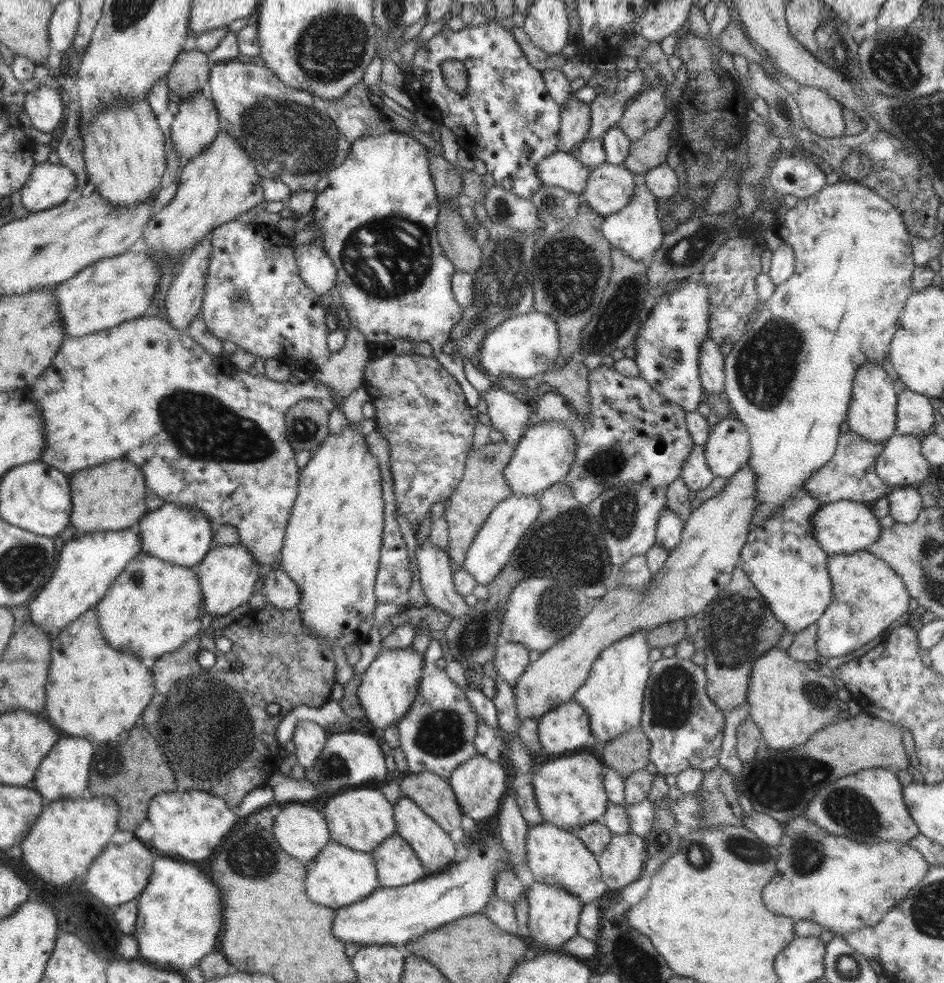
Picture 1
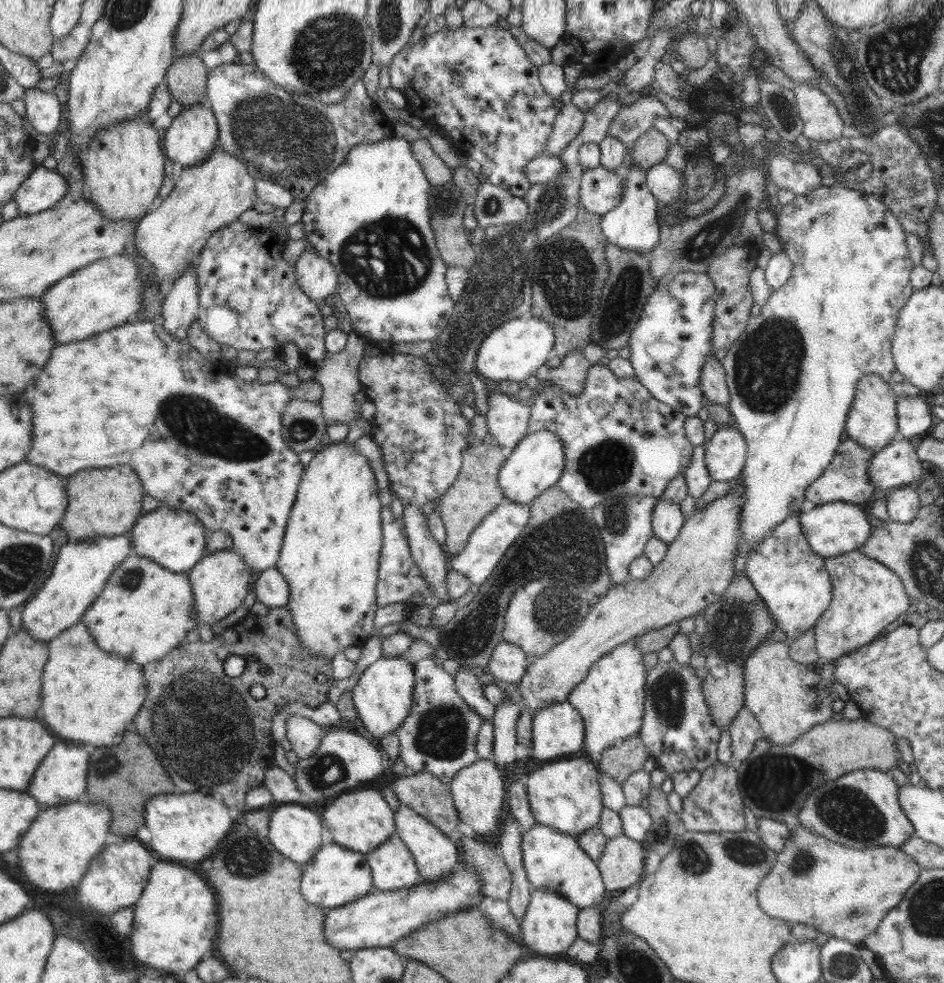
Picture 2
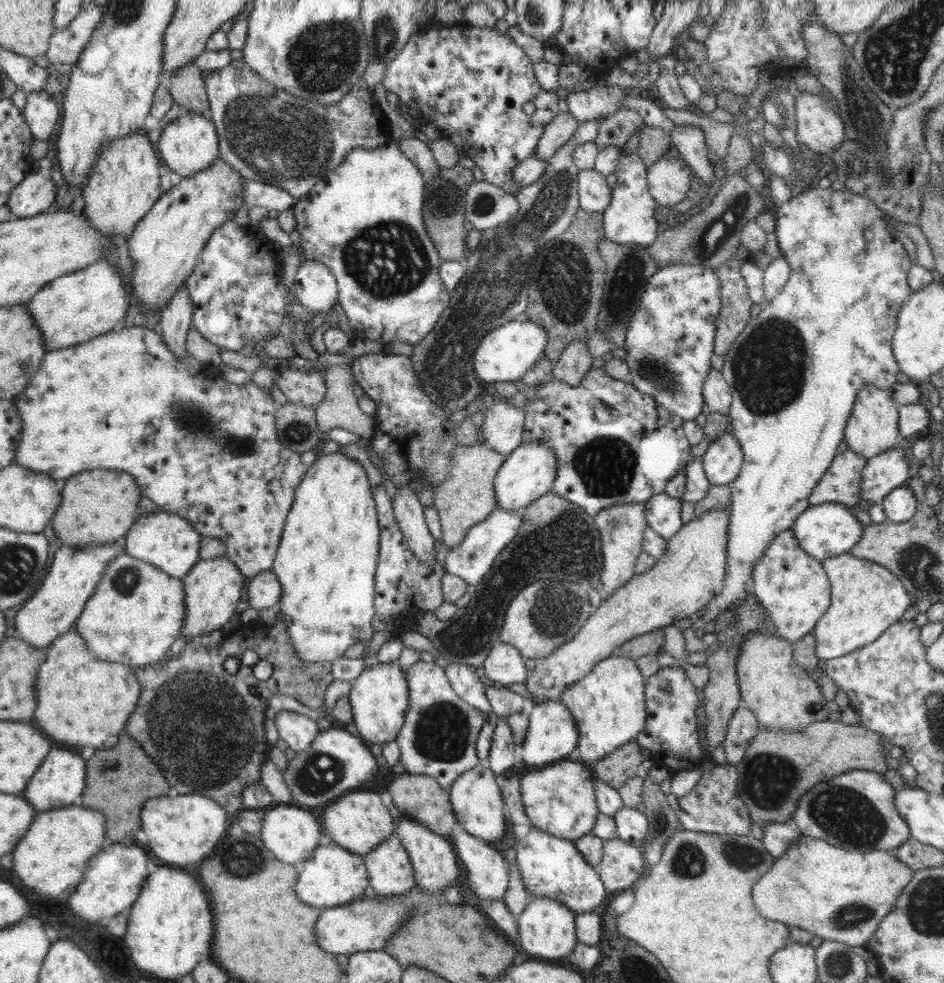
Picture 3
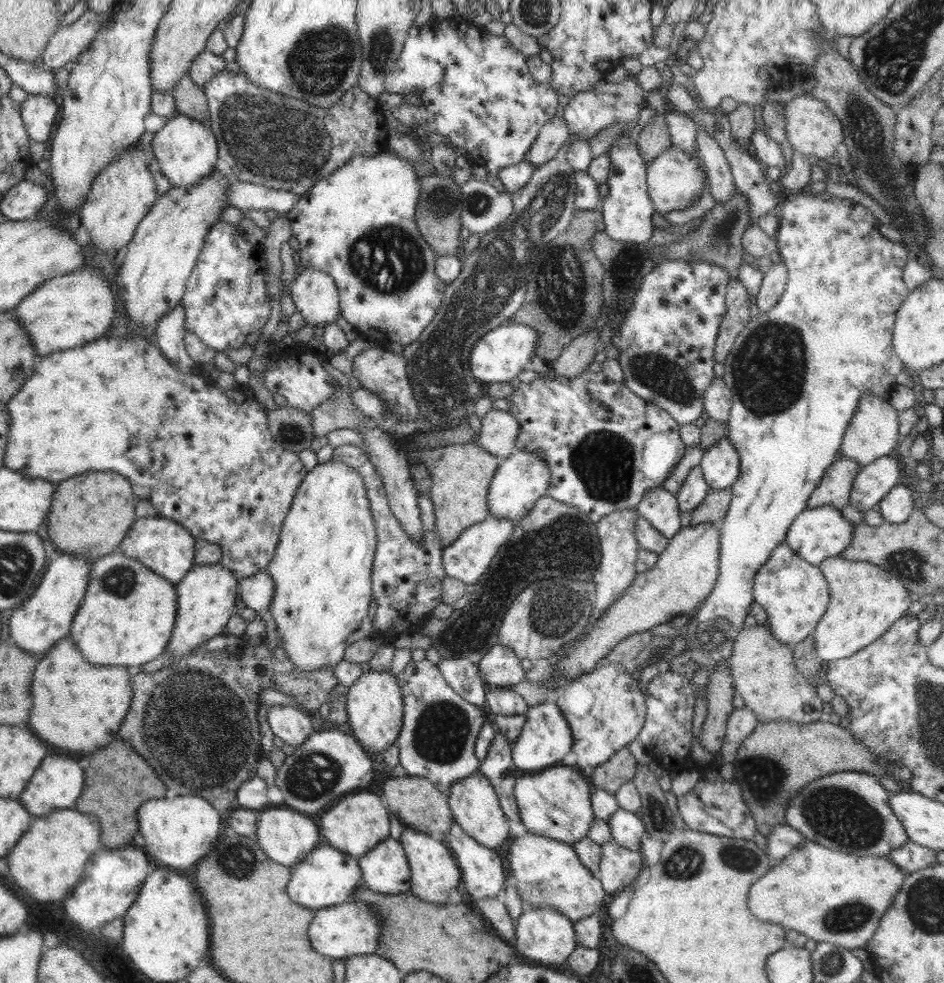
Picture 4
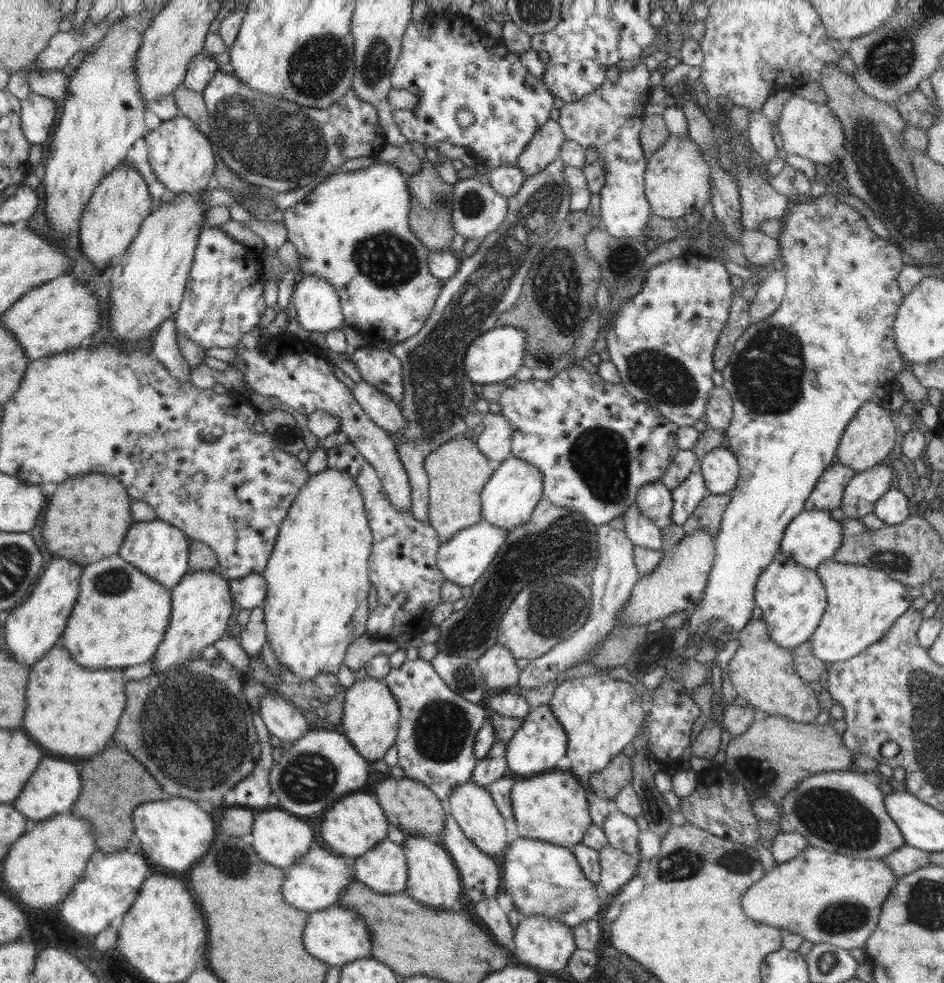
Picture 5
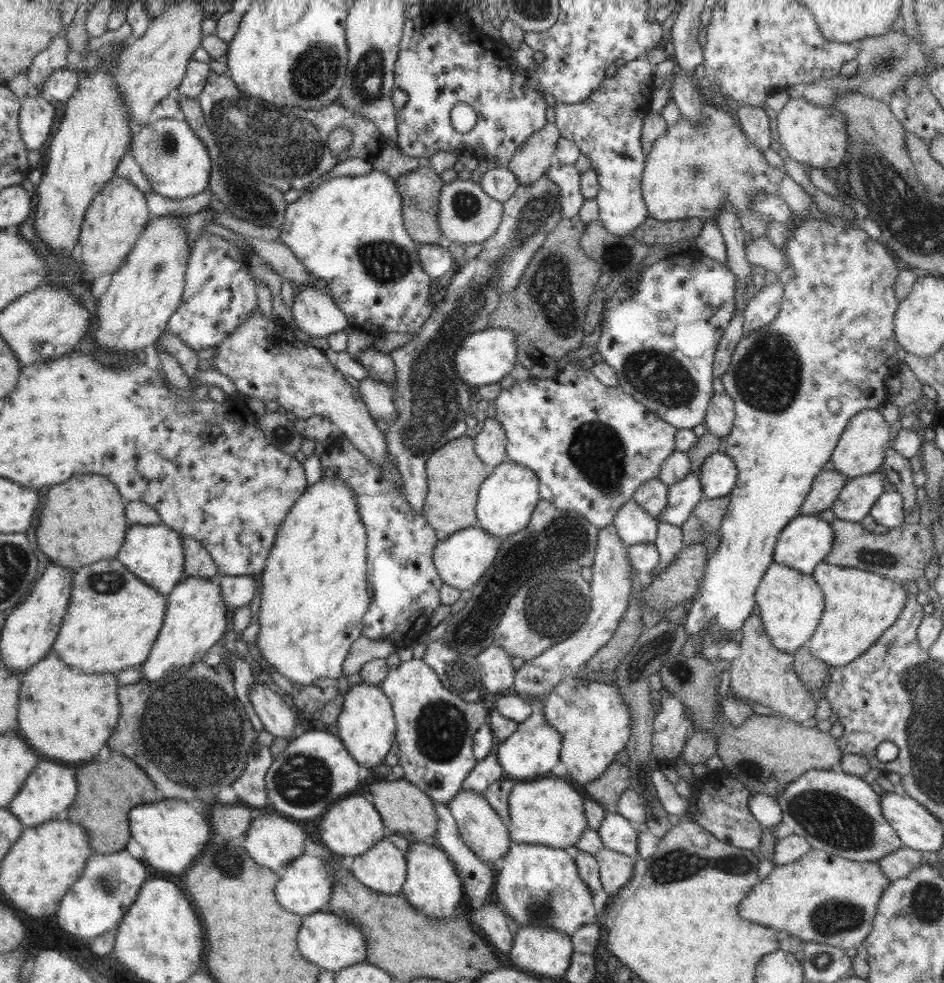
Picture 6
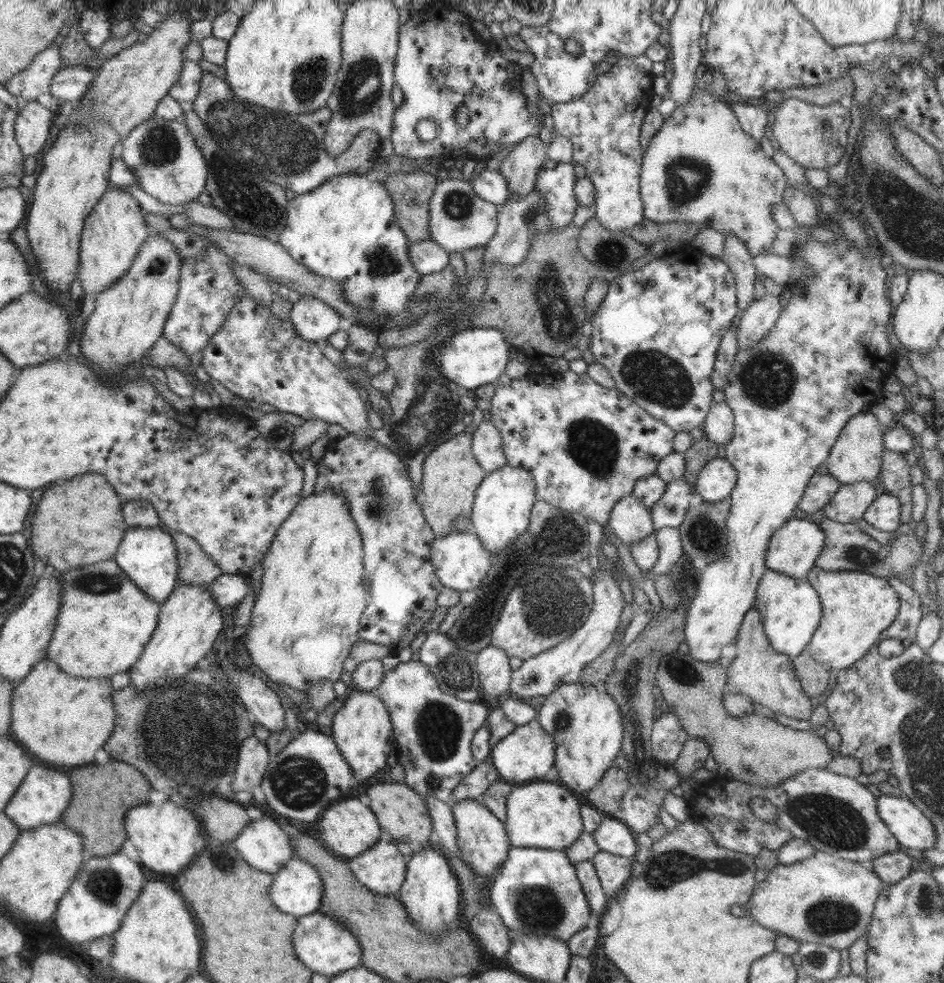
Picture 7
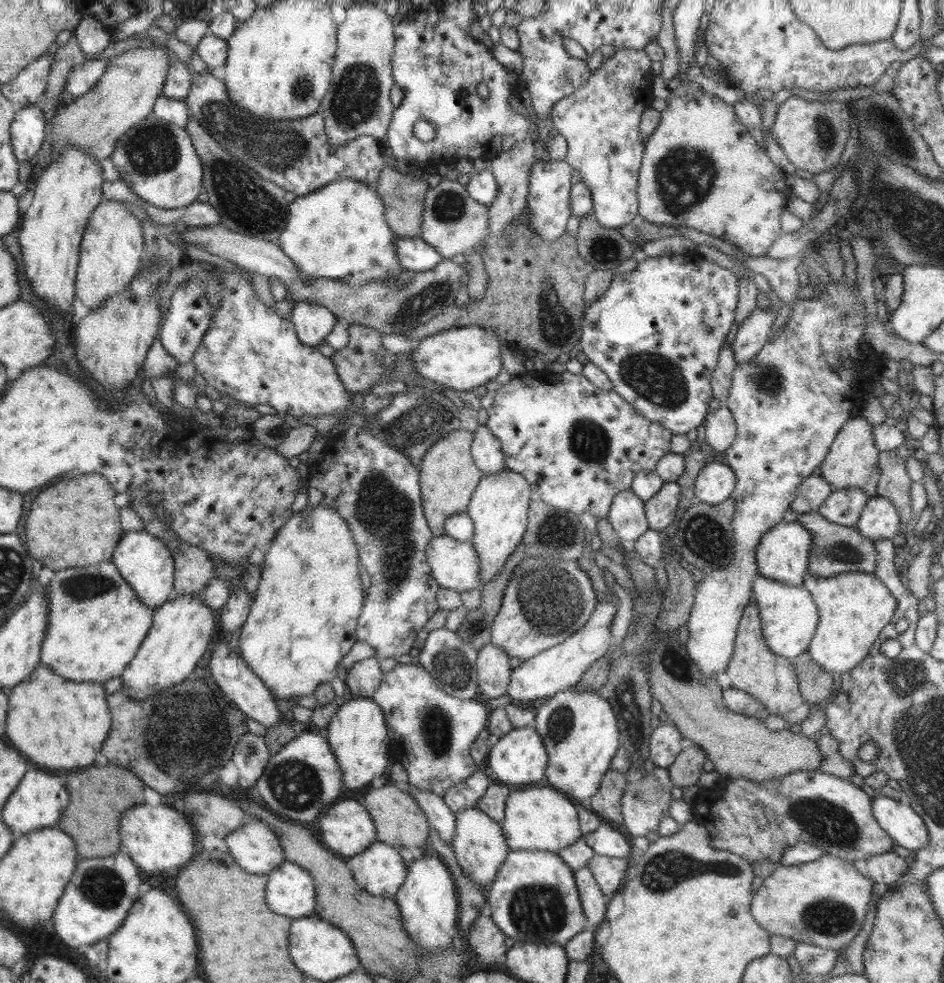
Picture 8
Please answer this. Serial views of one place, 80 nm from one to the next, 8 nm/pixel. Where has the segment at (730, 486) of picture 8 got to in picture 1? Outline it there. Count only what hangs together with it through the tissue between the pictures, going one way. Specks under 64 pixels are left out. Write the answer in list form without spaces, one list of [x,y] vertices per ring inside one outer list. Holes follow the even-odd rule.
[[[735,416],[718,421],[710,429],[704,445],[706,463],[715,477],[728,480],[750,459],[748,429]]]

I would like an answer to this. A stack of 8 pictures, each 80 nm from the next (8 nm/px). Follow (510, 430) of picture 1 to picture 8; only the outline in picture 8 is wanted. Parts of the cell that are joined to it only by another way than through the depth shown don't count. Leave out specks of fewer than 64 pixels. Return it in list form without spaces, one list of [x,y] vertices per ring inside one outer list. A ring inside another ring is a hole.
[[[480,425],[473,432],[471,456],[484,475],[505,471],[504,454],[500,441],[486,425]]]

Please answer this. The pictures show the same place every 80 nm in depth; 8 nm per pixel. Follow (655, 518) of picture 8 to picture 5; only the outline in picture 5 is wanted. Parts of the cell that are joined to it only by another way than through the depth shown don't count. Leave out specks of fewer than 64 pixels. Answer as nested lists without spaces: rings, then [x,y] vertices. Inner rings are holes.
[[[700,468],[694,470],[682,484],[671,490],[674,508],[672,523],[684,525],[700,501],[709,494]]]

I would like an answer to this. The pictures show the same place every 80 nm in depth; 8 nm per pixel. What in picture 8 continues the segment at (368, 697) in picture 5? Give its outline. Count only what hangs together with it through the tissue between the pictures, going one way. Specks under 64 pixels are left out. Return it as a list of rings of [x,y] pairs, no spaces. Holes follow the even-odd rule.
[[[356,697],[339,707],[324,734],[338,761],[344,787],[356,790],[386,773],[388,744],[392,739],[388,737],[389,729],[382,709],[371,698]]]

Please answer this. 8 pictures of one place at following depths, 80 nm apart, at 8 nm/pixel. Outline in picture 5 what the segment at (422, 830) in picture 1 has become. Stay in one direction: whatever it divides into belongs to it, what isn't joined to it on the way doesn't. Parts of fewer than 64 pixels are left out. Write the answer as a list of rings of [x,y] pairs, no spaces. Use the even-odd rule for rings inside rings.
[[[408,836],[403,843],[407,858],[407,883],[404,892],[416,902],[435,910],[451,910],[457,898],[463,895],[463,884],[459,870],[452,857],[441,843],[421,836]]]

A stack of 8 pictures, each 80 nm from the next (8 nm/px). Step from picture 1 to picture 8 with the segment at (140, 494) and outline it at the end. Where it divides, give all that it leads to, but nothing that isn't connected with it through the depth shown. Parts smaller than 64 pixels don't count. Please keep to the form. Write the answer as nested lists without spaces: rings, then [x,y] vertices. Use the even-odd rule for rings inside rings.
[[[88,473],[88,476],[70,476],[62,482],[54,484],[52,488],[40,492],[26,516],[26,548],[28,554],[42,562],[48,568],[61,571],[68,568],[85,567],[111,560],[116,544],[122,538],[123,530],[120,524],[120,509],[114,503],[115,490],[104,476]]]

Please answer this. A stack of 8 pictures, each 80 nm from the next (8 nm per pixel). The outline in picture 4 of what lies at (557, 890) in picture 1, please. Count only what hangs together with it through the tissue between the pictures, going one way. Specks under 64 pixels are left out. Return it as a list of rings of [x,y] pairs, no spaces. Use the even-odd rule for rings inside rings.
[[[527,907],[518,919],[515,946],[518,952],[542,967],[560,966],[572,955],[576,944],[574,923],[553,908]]]

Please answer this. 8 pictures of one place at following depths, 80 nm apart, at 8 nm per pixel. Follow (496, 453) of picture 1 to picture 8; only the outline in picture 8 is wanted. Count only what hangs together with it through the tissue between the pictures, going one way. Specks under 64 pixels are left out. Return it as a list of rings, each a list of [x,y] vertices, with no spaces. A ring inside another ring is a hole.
[[[460,428],[432,444],[419,462],[421,503],[428,527],[434,537],[444,536],[444,524],[450,516],[467,513],[472,494],[484,474],[471,456],[473,432]]]

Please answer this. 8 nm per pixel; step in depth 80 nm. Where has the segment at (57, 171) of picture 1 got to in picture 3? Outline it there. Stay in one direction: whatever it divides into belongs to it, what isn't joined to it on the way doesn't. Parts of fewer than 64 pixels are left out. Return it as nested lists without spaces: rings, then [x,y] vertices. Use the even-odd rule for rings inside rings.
[[[30,172],[9,194],[6,206],[15,218],[28,218],[46,210],[56,198],[56,185],[39,173]]]

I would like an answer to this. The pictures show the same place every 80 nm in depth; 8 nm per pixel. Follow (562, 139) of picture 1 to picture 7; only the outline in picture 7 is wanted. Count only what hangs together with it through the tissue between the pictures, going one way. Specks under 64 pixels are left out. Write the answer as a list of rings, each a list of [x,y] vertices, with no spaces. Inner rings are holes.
[[[555,133],[548,135],[547,138],[541,135],[524,137],[502,159],[497,171],[507,180],[507,199],[511,196],[524,196],[533,191],[537,172],[546,160],[544,144],[554,135]]]

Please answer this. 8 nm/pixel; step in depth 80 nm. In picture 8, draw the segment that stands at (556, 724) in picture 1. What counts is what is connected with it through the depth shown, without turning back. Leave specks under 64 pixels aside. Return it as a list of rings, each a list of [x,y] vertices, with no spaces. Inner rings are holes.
[[[516,727],[508,734],[492,741],[486,765],[489,765],[492,774],[502,785],[514,788],[516,784],[524,786],[545,786],[544,776],[548,764],[548,755],[543,738],[538,735],[535,727]]]

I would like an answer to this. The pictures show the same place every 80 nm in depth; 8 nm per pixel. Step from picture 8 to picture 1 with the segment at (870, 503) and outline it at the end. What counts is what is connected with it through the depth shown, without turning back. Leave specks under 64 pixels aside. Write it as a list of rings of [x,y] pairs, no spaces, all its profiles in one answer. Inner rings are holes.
[[[916,486],[896,488],[887,496],[890,516],[896,523],[910,524],[918,519],[923,510],[921,495]]]

